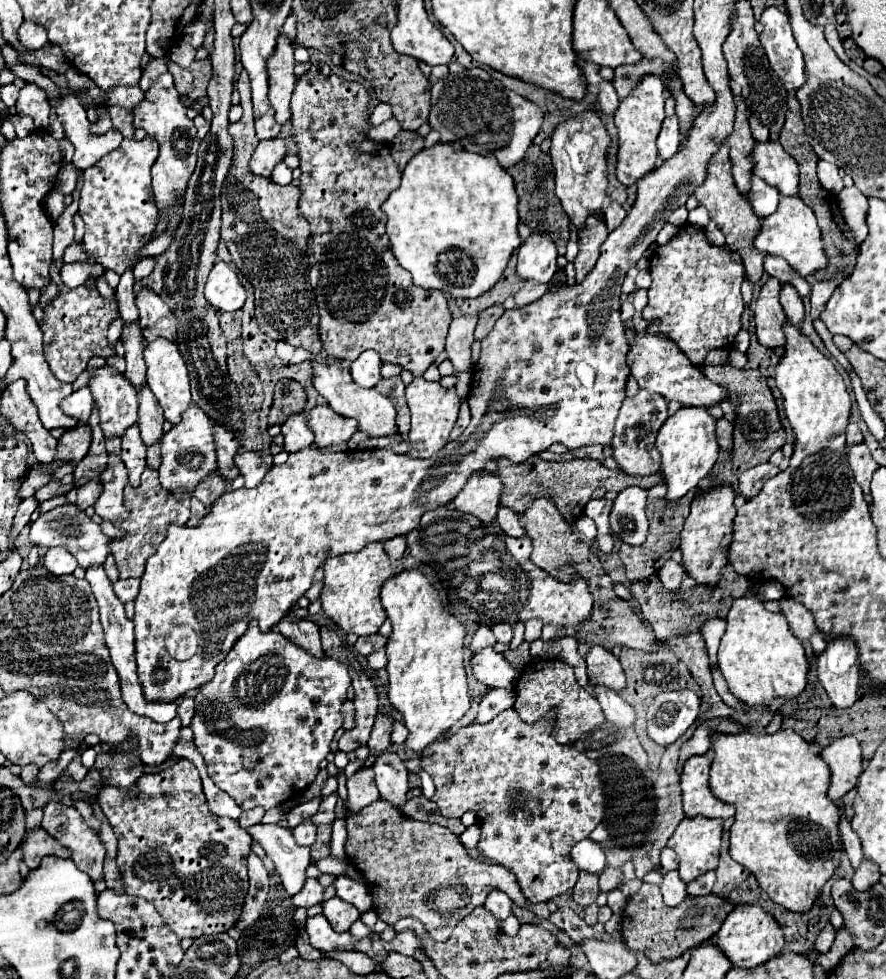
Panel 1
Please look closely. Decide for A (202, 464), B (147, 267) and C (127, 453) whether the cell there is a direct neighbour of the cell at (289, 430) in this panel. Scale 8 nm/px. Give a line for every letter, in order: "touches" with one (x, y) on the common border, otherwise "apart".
A: apart
B: apart
C: apart

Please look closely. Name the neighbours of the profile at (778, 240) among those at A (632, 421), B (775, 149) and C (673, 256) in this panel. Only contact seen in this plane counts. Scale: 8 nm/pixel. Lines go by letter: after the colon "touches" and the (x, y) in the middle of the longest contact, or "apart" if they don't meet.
A: apart
B: touches (788, 195)
C: apart

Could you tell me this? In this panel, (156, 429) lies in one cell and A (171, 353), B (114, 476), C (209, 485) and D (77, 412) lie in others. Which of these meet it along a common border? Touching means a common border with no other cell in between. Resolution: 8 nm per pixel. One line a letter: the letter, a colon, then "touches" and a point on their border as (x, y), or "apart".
A: touches (156, 399)
B: apart
C: apart
D: apart

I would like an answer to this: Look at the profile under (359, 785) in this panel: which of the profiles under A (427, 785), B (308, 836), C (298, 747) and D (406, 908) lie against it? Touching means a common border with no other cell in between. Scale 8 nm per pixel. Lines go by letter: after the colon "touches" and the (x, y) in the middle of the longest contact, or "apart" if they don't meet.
A: apart
B: apart
C: apart
D: touches (364, 807)

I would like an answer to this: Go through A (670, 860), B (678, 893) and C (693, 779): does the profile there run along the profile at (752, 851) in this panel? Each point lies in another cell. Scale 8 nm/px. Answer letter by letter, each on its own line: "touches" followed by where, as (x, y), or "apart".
A: apart
B: apart
C: touches (713, 793)

